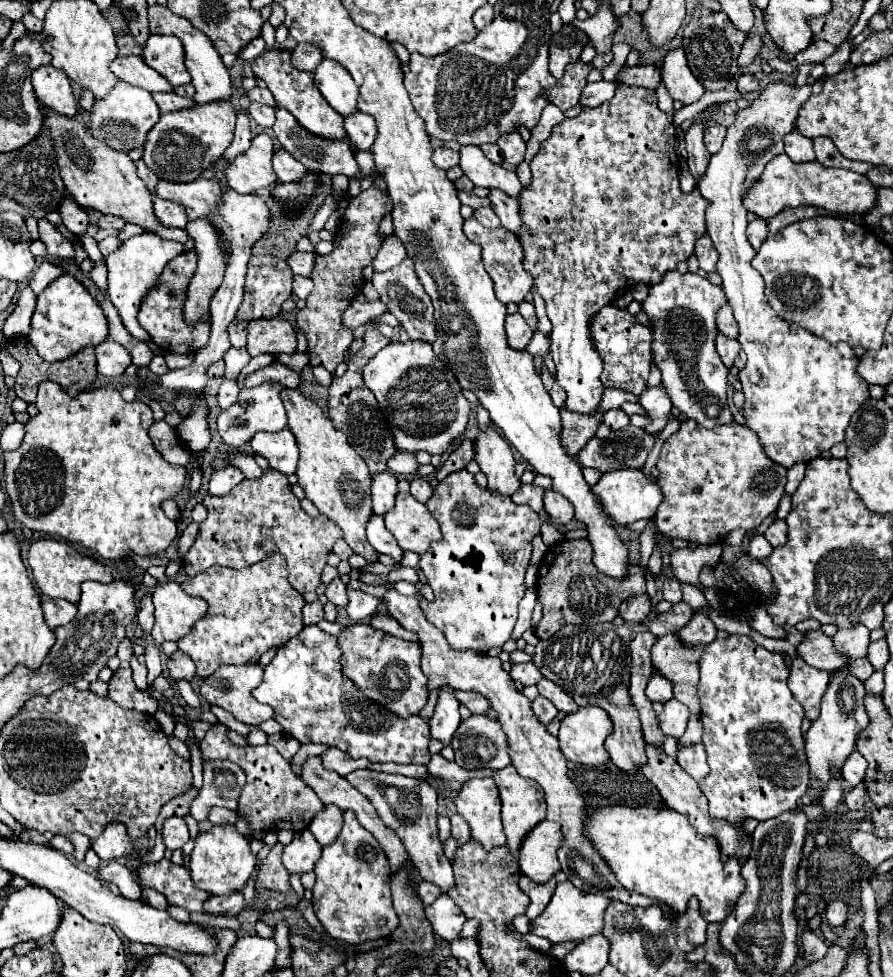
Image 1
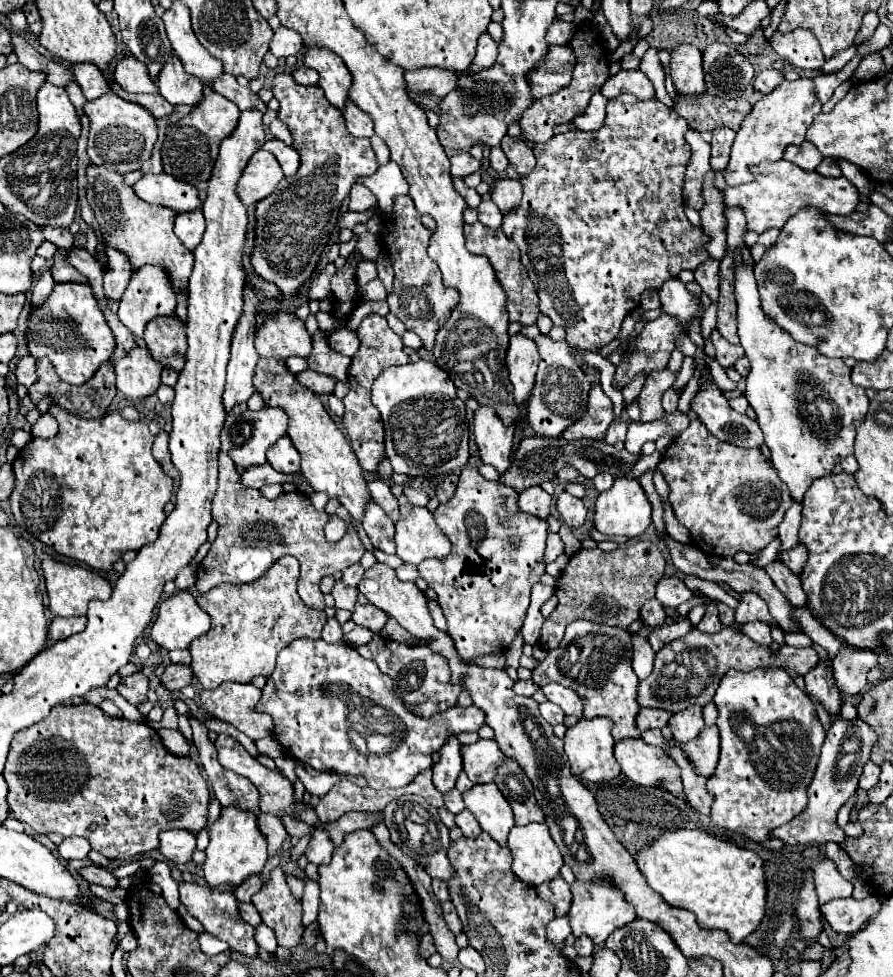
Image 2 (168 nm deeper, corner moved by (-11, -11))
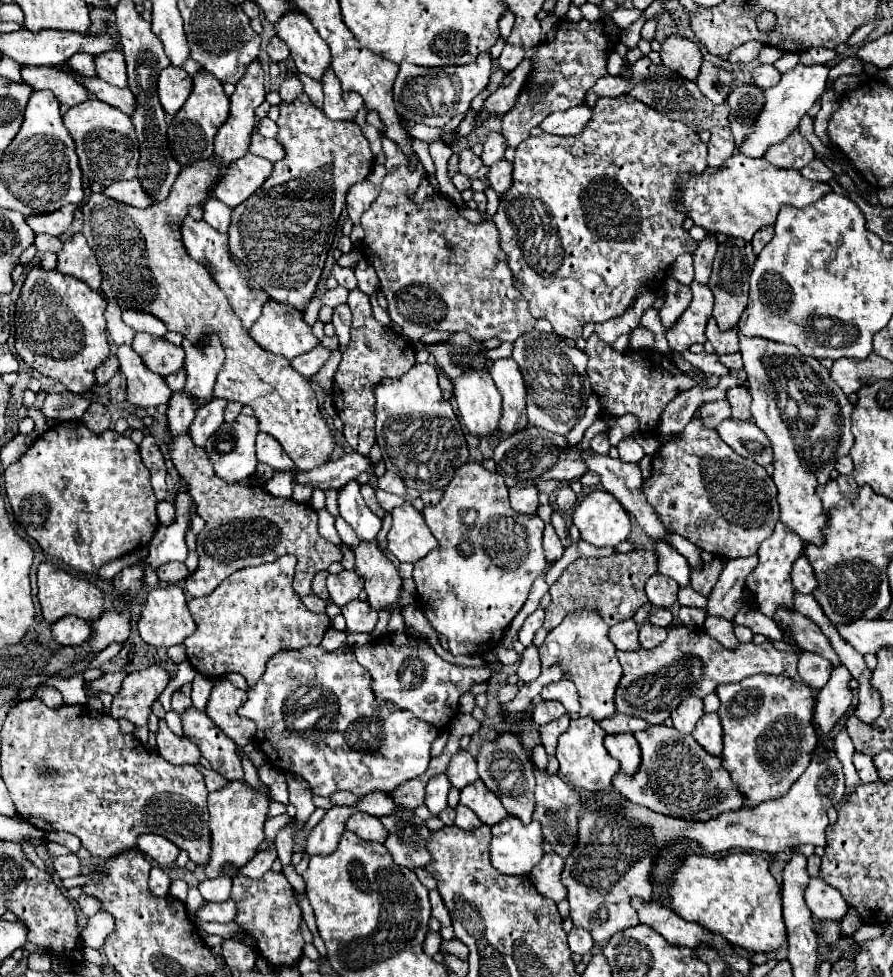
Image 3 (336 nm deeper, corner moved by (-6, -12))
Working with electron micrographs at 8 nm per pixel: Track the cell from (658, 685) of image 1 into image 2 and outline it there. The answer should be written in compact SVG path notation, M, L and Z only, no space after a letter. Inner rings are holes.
M641 708L637 716L637 726L639 730L649 730L649 728L663 728L667 726L671 718L671 712L661 710L661 708Z

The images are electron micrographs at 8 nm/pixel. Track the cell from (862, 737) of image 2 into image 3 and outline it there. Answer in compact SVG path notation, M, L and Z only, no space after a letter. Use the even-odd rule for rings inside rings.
M830 749L830 759L826 763L818 763L816 759L810 763L810 767L804 771L804 775L790 787L790 793L786 797L780 797L780 801L764 801L762 805L756 805L756 809L742 809L742 811L730 811L722 813L716 819L710 821L684 821L678 817L666 817L660 813L654 813L646 807L634 805L626 799L618 801L616 807L602 807L600 811L586 811L578 819L578 841L576 847L570 851L570 857L566 857L560 881L568 889L568 903L570 903L570 917L576 927L584 927L592 933L592 939L598 943L608 941L614 933L638 925L638 913L630 905L630 899L636 897L638 891L646 891L646 901L652 901L652 881L650 873L658 859L658 853L666 847L672 847L682 841L694 841L698 843L706 853L718 855L730 849L746 849L746 851L766 851L766 853L778 853L786 851L794 845L826 845L824 831L828 827L826 811L832 805L842 803L844 799L844 773L842 765L836 759L836 753Z

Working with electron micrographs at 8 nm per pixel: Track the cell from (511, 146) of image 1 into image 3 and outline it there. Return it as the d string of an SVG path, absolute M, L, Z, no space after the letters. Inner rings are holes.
M562 19L552 41L540 43L536 47L536 55L532 61L532 71L518 95L514 107L502 117L502 135L508 141L508 147L520 145L530 137L530 129L538 127L550 113L570 109L584 103L584 95L588 89L606 73L608 55L614 51L614 41L606 35L602 21L568 21Z

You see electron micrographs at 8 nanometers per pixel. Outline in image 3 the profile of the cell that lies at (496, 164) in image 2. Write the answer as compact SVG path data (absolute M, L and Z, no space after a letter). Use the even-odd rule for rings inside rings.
M490 131L486 137L486 143L484 143L484 151L480 155L482 163L490 167L492 163L504 159L504 149L506 149L506 139L502 137L502 133Z

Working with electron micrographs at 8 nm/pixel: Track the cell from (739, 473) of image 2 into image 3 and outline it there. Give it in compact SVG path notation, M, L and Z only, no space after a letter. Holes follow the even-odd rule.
M698 415L672 443L664 443L656 451L656 457L652 457L652 475L644 479L642 493L668 531L682 535L708 553L718 553L728 559L756 555L760 543L772 535L780 513L776 503L776 485L764 467L740 457L718 437L716 431L704 429Z

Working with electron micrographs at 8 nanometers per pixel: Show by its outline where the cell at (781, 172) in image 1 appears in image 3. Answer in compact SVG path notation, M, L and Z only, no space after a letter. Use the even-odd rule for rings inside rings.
M736 151L730 159L726 159L726 165L722 165L718 169L710 171L710 167L706 167L700 175L696 175L696 173L680 175L678 183L676 183L676 193L674 193L674 207L678 211L684 211L684 215L690 217L694 221L694 225L702 227L708 233L724 233L728 237L740 237L744 241L752 241L754 233L760 227L772 225L776 221L780 205L788 203L788 205L796 205L796 207L806 207L806 205L812 205L814 201L818 201L822 197L822 193L828 193L828 191L832 191L828 183L808 181L800 175L800 171L778 169L778 167L770 165L766 159L750 159Z

